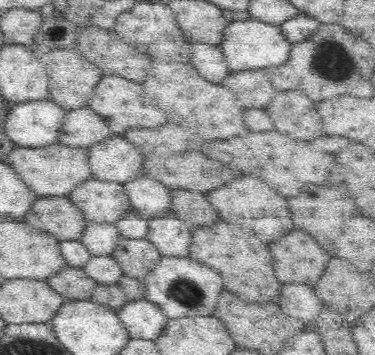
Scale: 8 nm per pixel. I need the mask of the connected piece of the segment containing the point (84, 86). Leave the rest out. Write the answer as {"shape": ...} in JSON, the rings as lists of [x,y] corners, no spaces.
{"shape":[[[73,47],[54,48],[40,54],[40,60],[49,75],[48,99],[67,111],[81,108],[90,101],[91,91],[104,77],[104,71],[89,61]]]}

